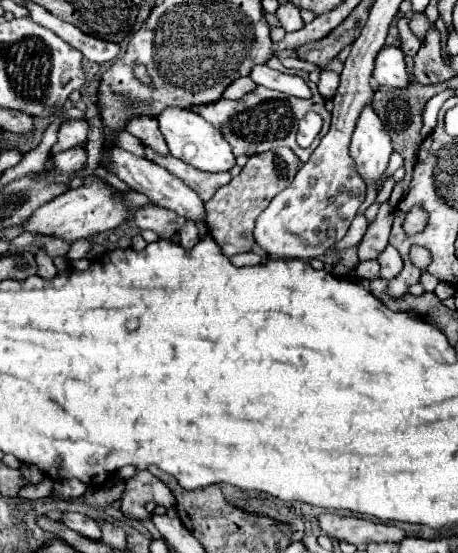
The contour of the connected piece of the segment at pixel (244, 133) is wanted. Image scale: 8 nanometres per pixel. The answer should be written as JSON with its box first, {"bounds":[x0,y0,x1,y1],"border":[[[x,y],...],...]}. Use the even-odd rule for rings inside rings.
{"bounds":[194,70,330,162],"border":[[[288,70],[290,74],[298,74],[304,78],[304,82],[310,86],[312,90],[312,98],[310,100],[302,100],[302,98],[296,98],[296,96],[288,96],[288,94],[282,94],[282,92],[276,92],[276,90],[268,90],[264,86],[256,86],[252,92],[248,92],[244,98],[240,100],[226,100],[226,98],[220,98],[212,104],[200,104],[200,106],[194,106],[194,110],[204,118],[208,120],[212,126],[216,126],[222,136],[226,138],[226,142],[232,146],[232,152],[234,156],[252,156],[252,154],[262,154],[266,150],[272,150],[272,148],[278,148],[278,146],[288,146],[294,150],[294,154],[306,162],[310,158],[310,154],[314,152],[318,140],[328,132],[330,128],[330,114],[326,112],[324,108],[324,98],[320,96],[318,88],[314,82],[310,82],[308,78],[308,72],[302,72],[302,70]],[[308,112],[318,112],[324,120],[324,126],[322,126],[322,132],[320,136],[316,138],[316,144],[312,144],[310,148],[300,148],[298,144],[294,144],[294,132],[296,132],[296,124],[304,118],[304,114]]]}

